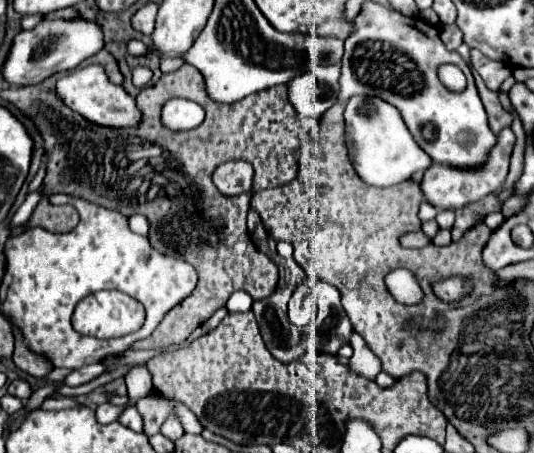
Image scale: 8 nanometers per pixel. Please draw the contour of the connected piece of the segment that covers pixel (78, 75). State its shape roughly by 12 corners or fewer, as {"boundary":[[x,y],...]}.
{"boundary":[[101,65],[57,81],[57,95],[85,119],[131,127],[135,99]]}

